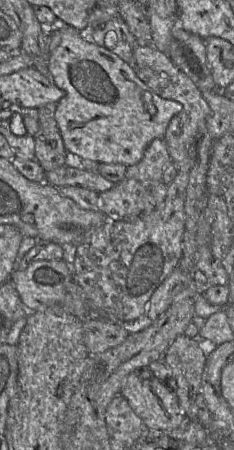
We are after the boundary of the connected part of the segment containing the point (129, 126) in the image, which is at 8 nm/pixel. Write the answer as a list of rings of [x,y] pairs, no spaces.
[[[58,18],[50,30],[61,32],[60,44],[49,52],[48,71],[54,84],[65,92],[57,103],[55,120],[67,152],[100,164],[137,164],[154,139],[164,138],[171,119],[182,111],[182,104],[158,96],[138,78],[127,62],[108,49],[85,40],[82,32]]]

